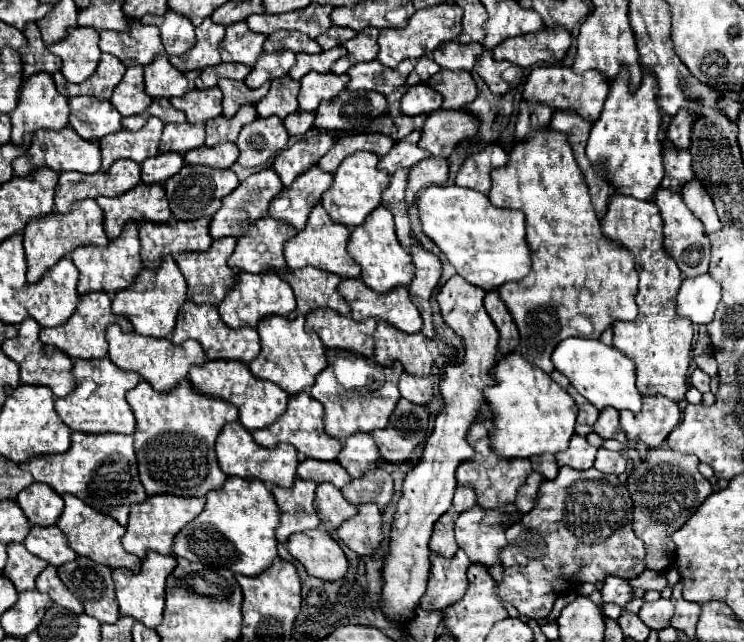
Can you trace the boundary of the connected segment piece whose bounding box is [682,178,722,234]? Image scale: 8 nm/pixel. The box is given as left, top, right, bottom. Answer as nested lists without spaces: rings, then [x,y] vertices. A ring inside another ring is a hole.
[[[696,178],[690,180],[690,182],[682,188],[682,198],[684,198],[686,206],[694,212],[694,216],[702,220],[706,234],[716,232],[716,230],[722,228],[720,218],[718,218],[718,214],[716,214],[716,208],[714,208],[714,204],[712,204],[706,188],[700,184],[700,180],[696,180]]]

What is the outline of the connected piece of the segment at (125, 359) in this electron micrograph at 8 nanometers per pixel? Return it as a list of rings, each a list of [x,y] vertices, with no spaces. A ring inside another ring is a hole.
[[[110,324],[106,328],[106,340],[108,340],[108,358],[122,370],[132,370],[140,374],[144,380],[152,384],[158,392],[172,390],[182,378],[186,378],[190,366],[204,364],[206,354],[202,352],[202,346],[196,340],[184,340],[182,344],[172,344],[168,338],[154,338],[154,336],[142,336],[138,332],[122,332],[118,324]]]

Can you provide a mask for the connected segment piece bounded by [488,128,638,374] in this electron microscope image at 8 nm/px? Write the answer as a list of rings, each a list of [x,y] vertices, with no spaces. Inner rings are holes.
[[[546,128],[536,130],[528,136],[526,142],[514,144],[508,156],[510,156],[508,166],[492,172],[492,190],[488,198],[498,208],[524,212],[528,244],[534,252],[534,260],[532,260],[532,270],[526,278],[518,282],[502,284],[498,288],[498,294],[518,326],[520,340],[522,340],[520,342],[522,348],[518,348],[520,356],[524,356],[530,364],[550,374],[554,370],[550,356],[562,340],[570,336],[600,338],[602,332],[608,330],[614,322],[618,320],[628,322],[636,318],[634,296],[638,288],[638,272],[636,272],[634,256],[628,250],[610,244],[610,240],[604,238],[600,230],[600,222],[594,214],[594,206],[590,202],[588,186],[574,160],[572,148],[562,132],[554,132]]]

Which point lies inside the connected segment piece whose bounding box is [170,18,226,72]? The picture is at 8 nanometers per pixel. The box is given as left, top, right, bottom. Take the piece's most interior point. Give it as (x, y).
(206, 52)

